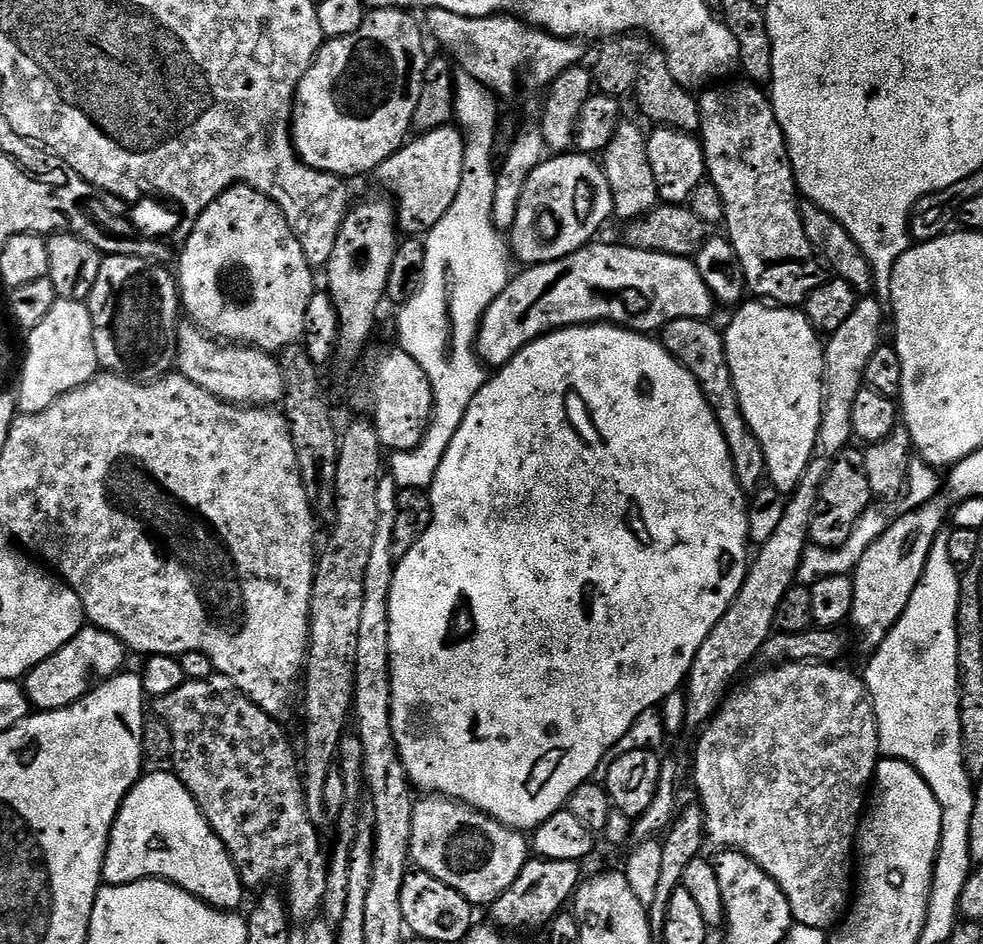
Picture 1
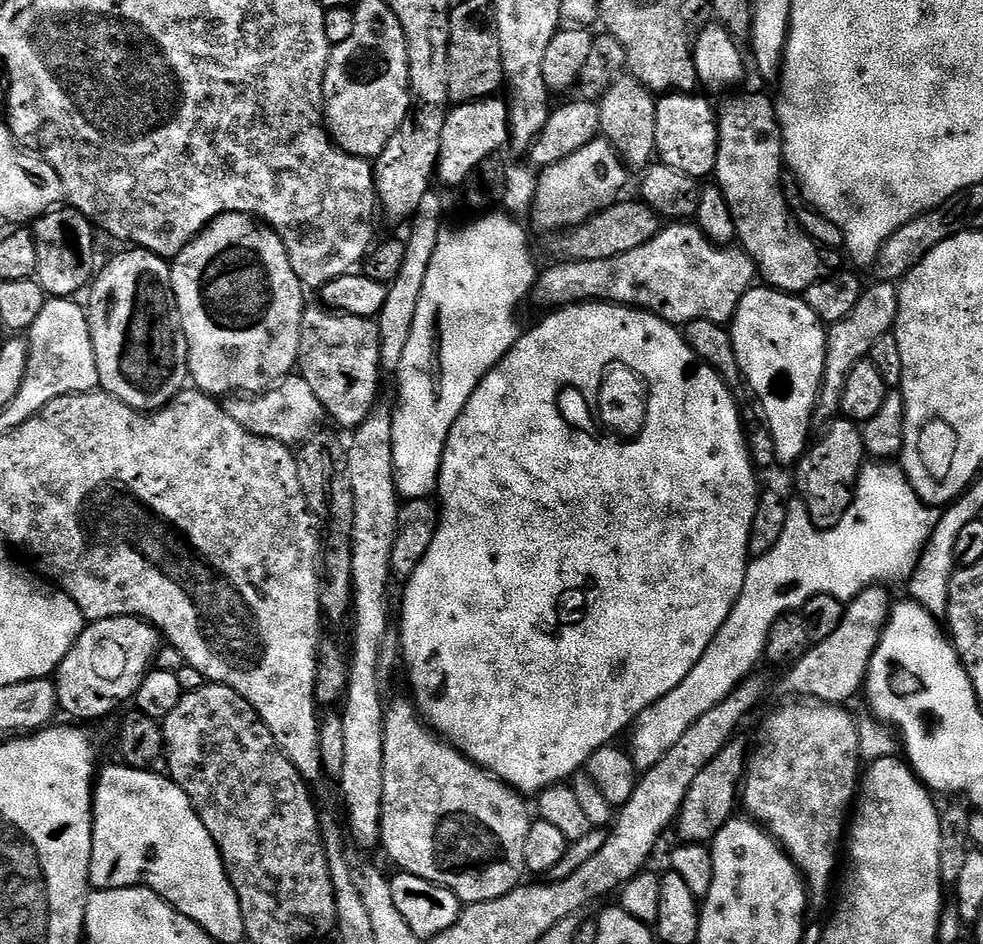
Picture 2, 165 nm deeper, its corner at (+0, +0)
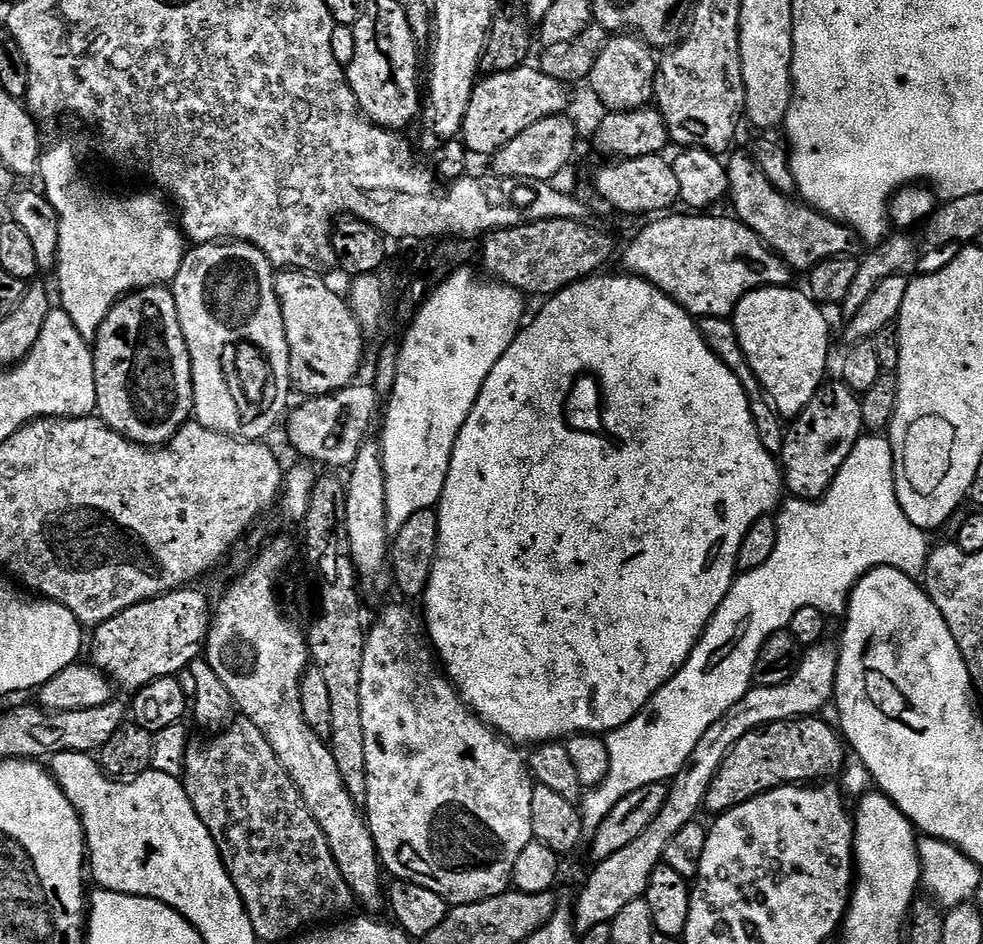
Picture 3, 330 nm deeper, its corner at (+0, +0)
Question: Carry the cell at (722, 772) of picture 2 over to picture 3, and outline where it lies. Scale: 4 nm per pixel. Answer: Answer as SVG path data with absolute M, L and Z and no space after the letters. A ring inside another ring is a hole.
M819 715L798 716L794 720L779 720L773 724L764 724L758 730L746 734L746 738L738 738L738 742L726 754L722 766L718 766L718 774L714 774L714 782L710 782L710 790L706 790L703 811L719 814L729 812L732 808L750 802L763 792L773 792L775 788L785 786L804 786L809 782L824 782L827 776L835 777L846 763L846 744L837 729L826 726Z

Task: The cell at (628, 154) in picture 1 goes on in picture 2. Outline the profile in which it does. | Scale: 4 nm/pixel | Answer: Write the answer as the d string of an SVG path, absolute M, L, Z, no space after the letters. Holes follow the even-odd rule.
M625 74L616 80L606 90L606 94L601 96L598 103L600 105L600 136L609 140L619 153L621 160L629 169L643 170L653 163L656 156L656 139L654 130L658 126L658 110L656 109L657 97L642 82L635 80L632 75Z

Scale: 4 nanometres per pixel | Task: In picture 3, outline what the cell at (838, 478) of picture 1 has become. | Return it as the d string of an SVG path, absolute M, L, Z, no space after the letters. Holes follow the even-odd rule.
M839 378L829 379L820 385L820 388L806 402L806 410L802 410L791 421L788 433L784 436L784 445L778 451L778 463L782 469L785 489L798 500L821 500L830 490L838 470L842 470L842 462L850 458L850 450L859 442L862 433L865 431L862 418L861 397L846 386Z

